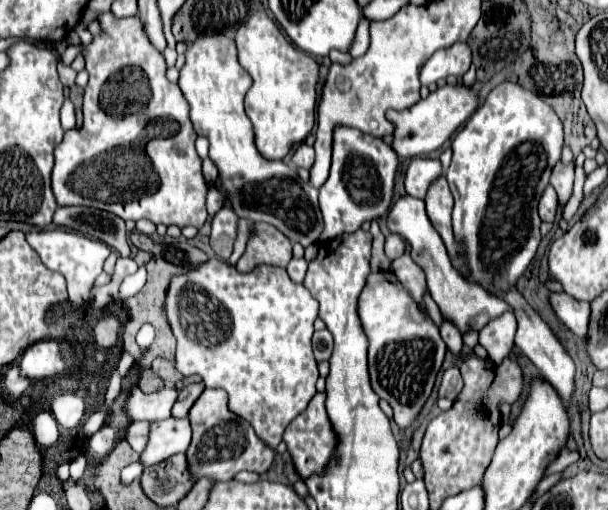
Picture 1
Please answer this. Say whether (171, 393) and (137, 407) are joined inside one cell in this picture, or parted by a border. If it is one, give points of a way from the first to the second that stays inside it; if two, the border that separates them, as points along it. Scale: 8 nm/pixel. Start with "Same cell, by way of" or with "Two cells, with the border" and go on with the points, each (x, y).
Same cell, by way of (154, 405)

